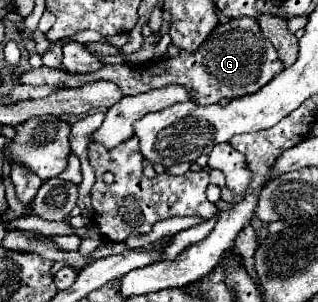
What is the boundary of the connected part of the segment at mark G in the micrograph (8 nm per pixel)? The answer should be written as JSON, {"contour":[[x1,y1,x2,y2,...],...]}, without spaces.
{"contour":[[239,18,231,20,227,24,219,24,215,32,199,46,195,54,181,52,175,58,161,58,161,60,149,60,147,64,141,66,127,66,127,64,105,64,99,72,93,74,71,74,65,70,53,70,47,66,33,68,25,72,19,80,21,84,31,84,31,86,41,86,41,84,61,84,65,88,75,88,91,80,111,80,115,82,125,96,133,94,143,94,153,88,163,88,167,84,183,84,193,90,193,100,197,104,217,104,221,98,243,98,249,94,259,92,275,74,283,70,283,64,277,58,277,52,273,44,263,36,259,30,259,24,253,18]]}

